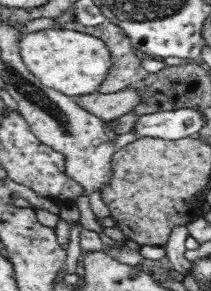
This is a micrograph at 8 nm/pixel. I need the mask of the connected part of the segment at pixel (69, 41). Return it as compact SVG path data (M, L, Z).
M43 29L23 34L18 43L21 58L31 74L35 75L41 84L67 96L76 97L98 92L98 86L106 79L107 71L111 68L107 45L100 38L86 33L68 29Z

